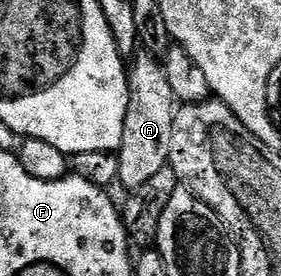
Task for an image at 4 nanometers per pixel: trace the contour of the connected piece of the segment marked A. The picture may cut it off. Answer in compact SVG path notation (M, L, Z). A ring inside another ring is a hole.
M139 49L129 59L128 73L128 112L124 116L124 136L120 140L120 148L116 152L119 160L117 181L126 192L144 188L156 172L167 169L170 165L172 148L172 128L176 113L176 99L172 88L168 85L168 76L163 59L157 54Z

